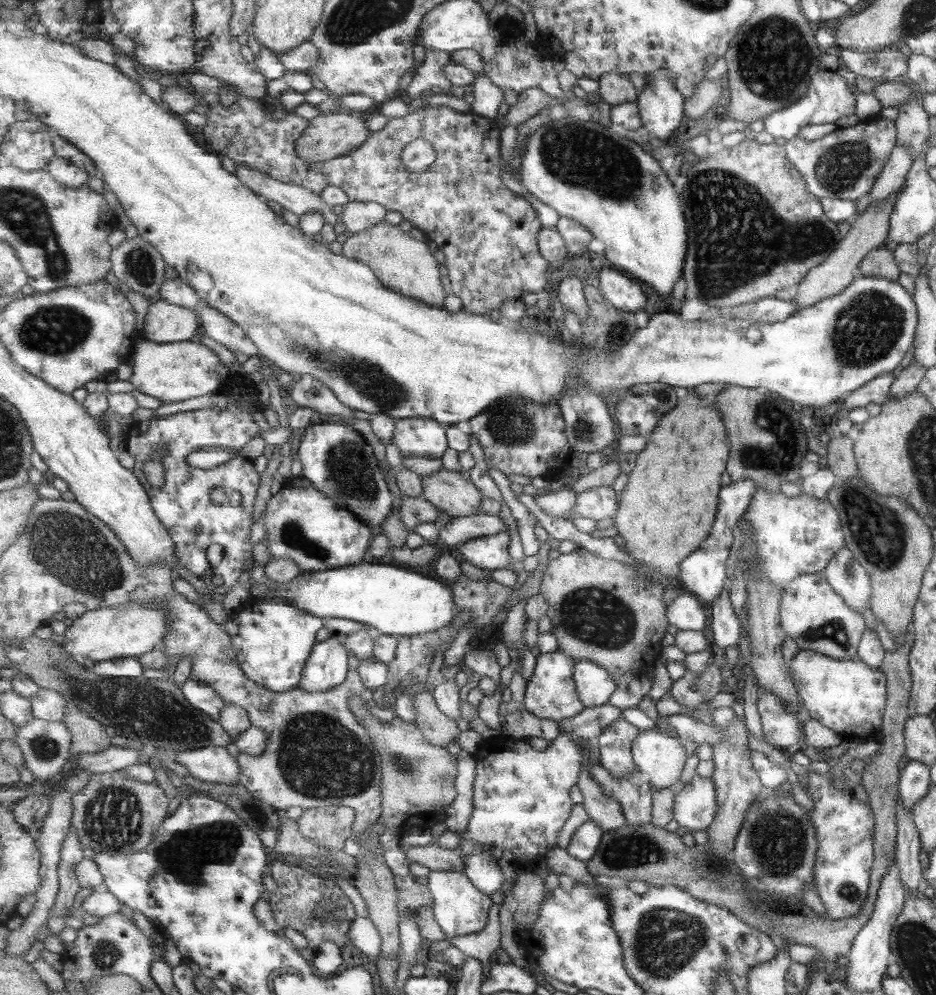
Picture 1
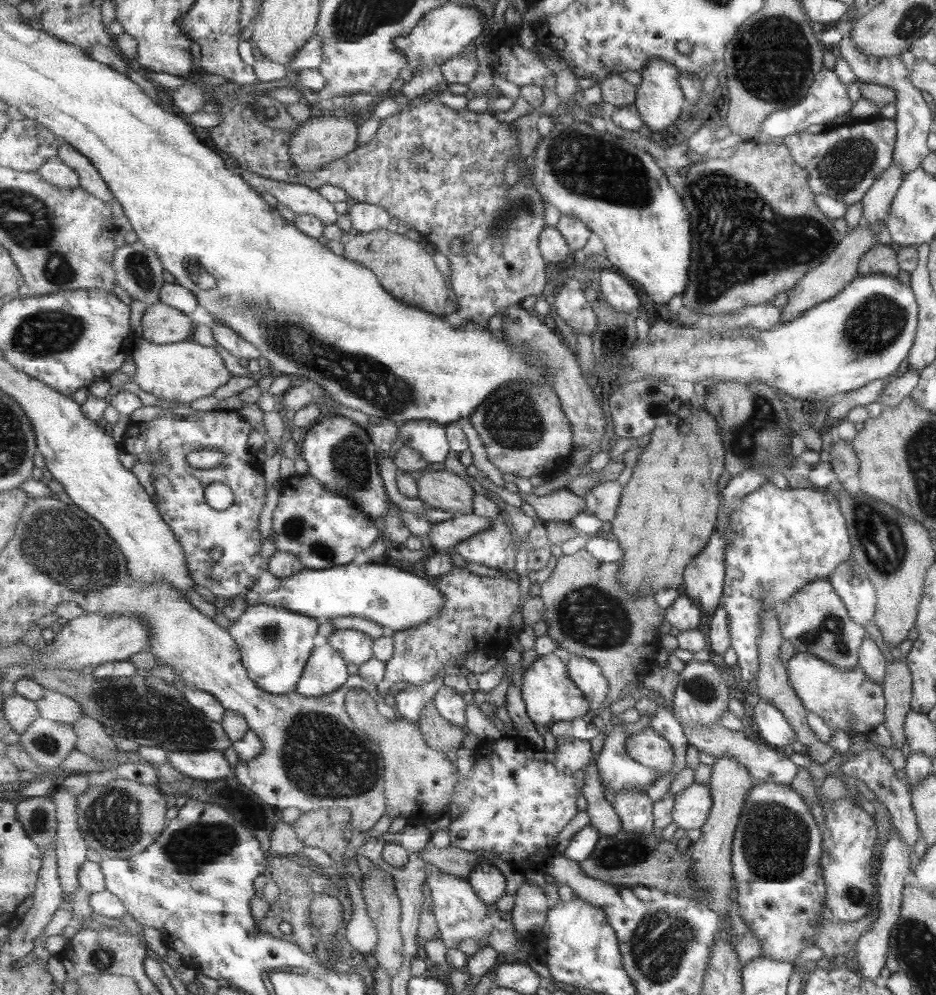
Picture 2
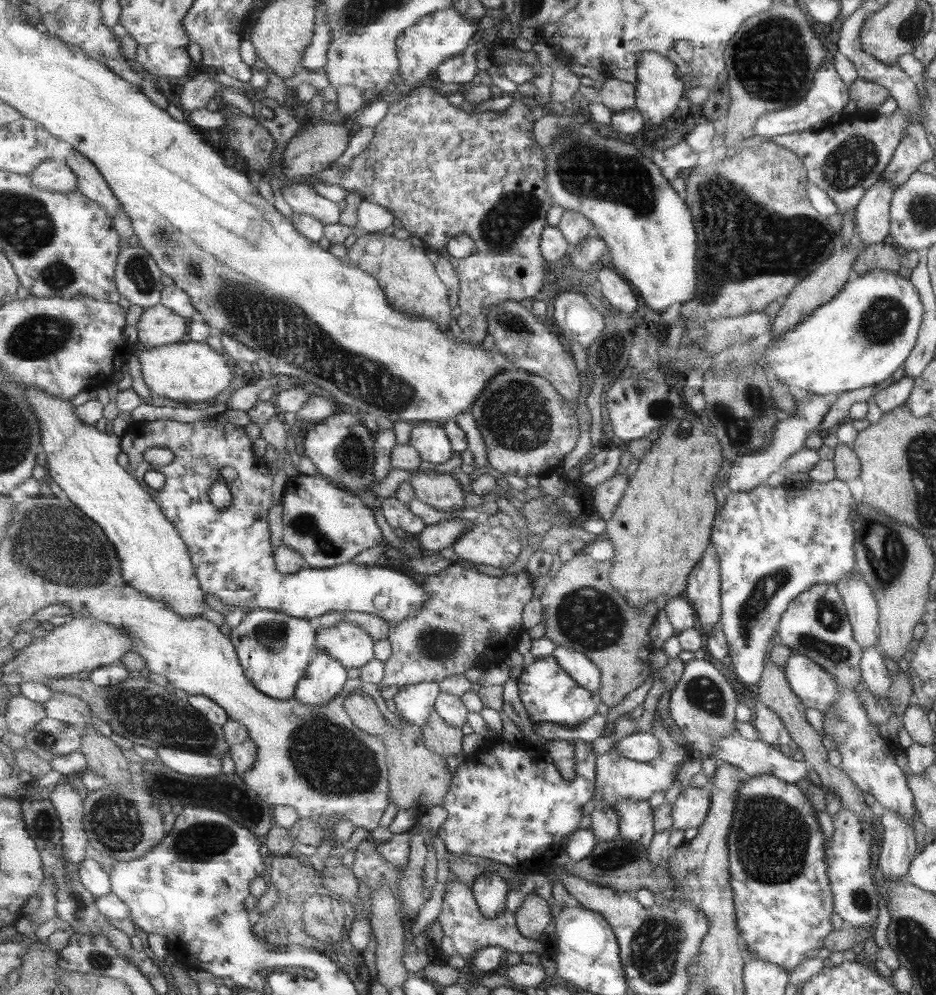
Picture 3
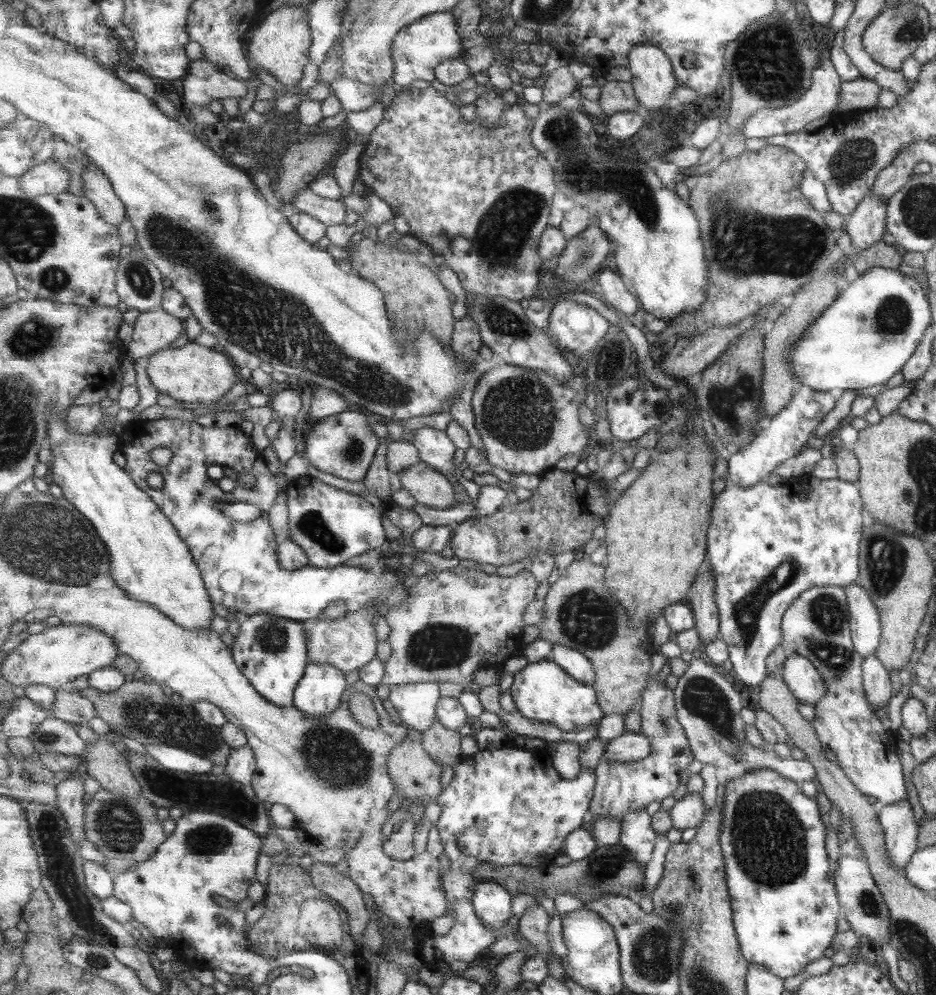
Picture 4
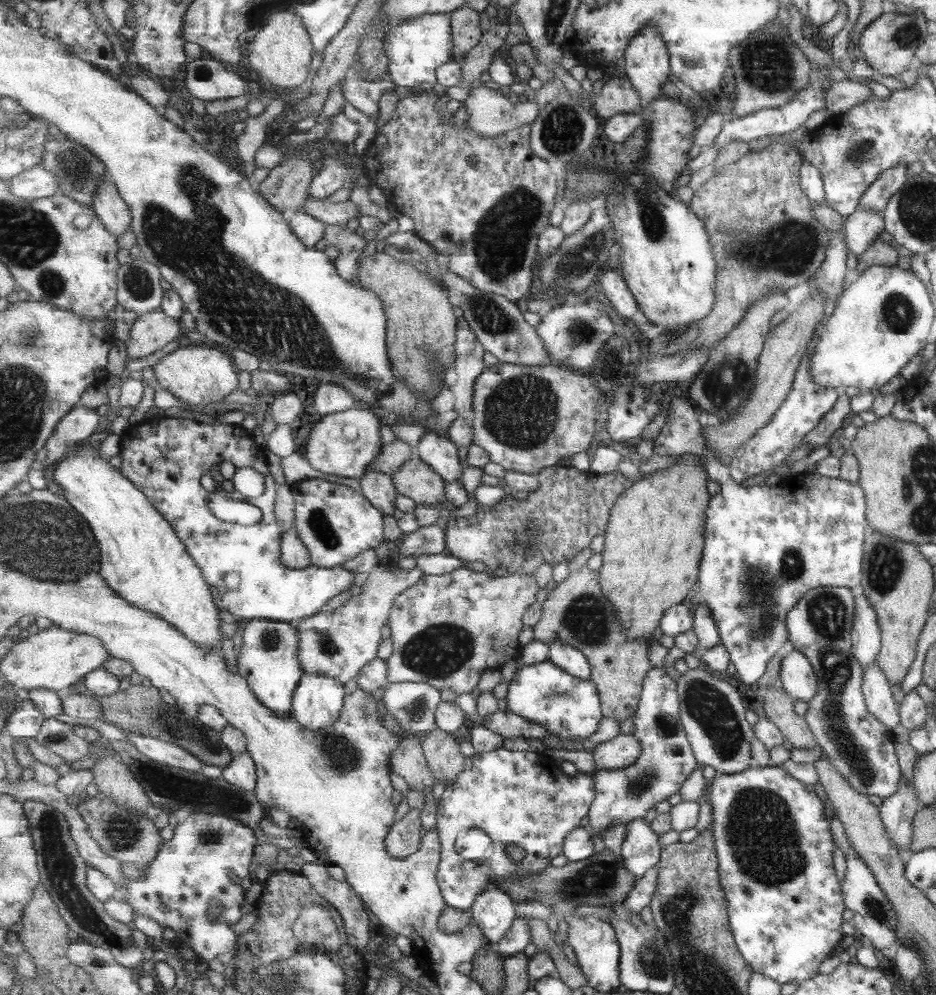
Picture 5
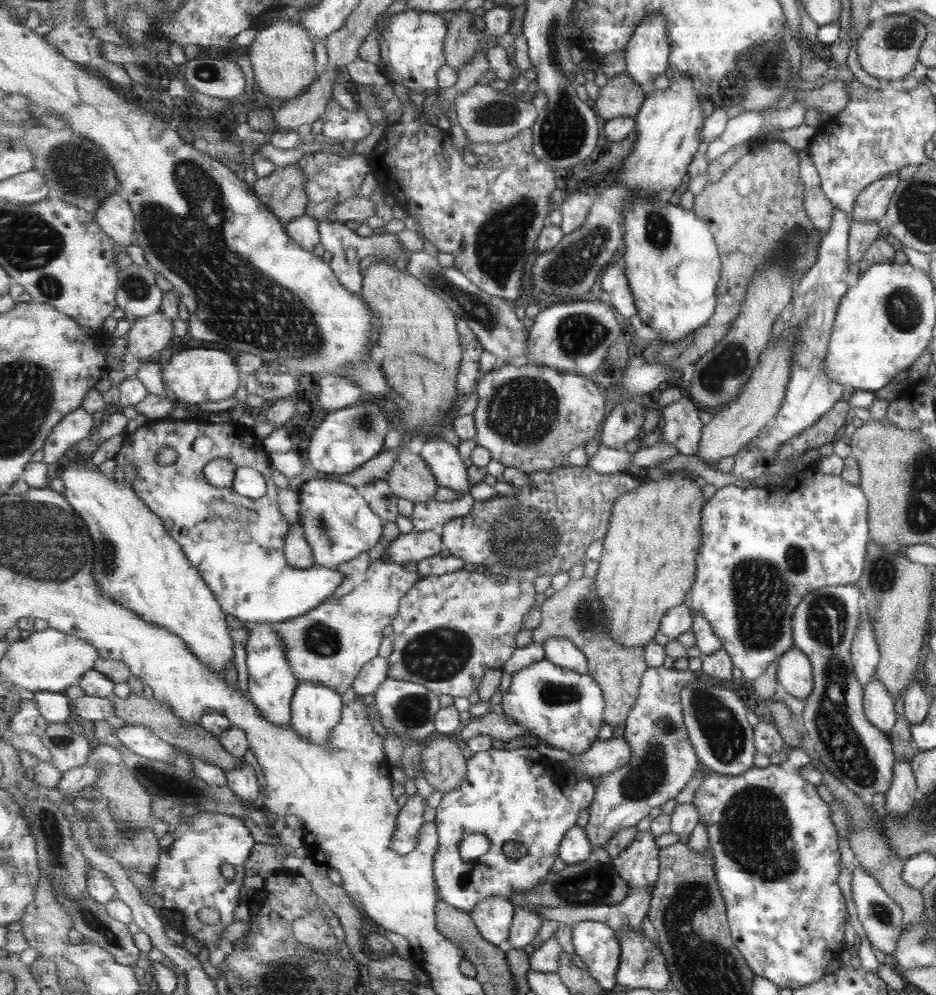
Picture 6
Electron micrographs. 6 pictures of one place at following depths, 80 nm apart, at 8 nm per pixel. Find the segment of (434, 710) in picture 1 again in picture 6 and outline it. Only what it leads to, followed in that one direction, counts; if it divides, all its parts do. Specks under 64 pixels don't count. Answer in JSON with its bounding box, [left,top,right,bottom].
[422,734,468,794]

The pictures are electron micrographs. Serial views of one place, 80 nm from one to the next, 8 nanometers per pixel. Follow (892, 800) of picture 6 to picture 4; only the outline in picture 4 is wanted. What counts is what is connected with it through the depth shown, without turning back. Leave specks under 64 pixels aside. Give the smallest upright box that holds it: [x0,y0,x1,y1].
[878,799,918,869]

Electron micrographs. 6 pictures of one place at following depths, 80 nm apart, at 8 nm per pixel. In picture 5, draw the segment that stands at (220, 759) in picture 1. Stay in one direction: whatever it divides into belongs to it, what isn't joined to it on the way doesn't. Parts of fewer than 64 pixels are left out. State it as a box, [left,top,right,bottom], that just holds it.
[126,732,205,772]

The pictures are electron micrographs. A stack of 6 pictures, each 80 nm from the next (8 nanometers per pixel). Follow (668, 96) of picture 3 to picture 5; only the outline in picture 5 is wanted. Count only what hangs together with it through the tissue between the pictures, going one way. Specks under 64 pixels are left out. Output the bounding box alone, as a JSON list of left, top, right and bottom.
[626,28,672,104]

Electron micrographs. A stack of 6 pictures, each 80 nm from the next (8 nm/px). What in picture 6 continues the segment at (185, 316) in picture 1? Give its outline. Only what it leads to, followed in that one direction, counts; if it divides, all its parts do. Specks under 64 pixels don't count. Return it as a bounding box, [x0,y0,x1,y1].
[126,312,174,361]

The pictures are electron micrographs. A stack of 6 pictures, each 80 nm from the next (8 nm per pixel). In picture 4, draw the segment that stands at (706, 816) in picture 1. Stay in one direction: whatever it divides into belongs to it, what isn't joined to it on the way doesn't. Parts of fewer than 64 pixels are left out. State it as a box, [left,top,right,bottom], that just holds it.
[669,792,706,831]

